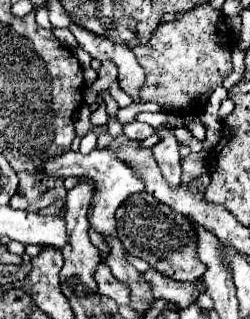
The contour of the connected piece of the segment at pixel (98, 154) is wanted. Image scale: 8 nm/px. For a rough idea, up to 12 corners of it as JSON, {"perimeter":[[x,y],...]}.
{"perimeter":[[113,150],[65,152],[43,164],[51,176],[89,176],[89,222],[115,232],[115,210],[145,190]]}

